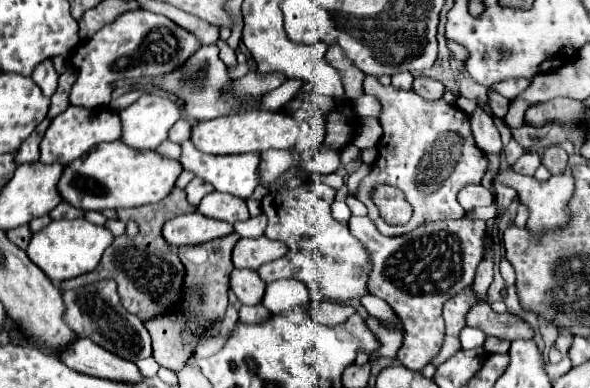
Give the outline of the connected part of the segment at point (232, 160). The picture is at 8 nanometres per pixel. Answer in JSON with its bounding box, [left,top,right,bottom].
[179,141,259,199]

